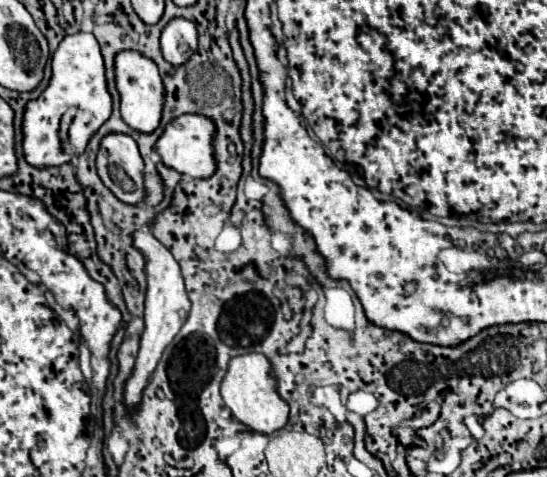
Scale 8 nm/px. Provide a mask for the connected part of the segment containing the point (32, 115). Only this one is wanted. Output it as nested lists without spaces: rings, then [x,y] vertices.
[[[78,32],[66,36],[60,42],[58,50],[52,56],[52,78],[46,90],[36,100],[30,100],[24,106],[22,148],[24,158],[30,165],[36,168],[50,168],[70,162],[72,156],[62,152],[58,140],[60,118],[70,106],[76,106],[76,114],[68,132],[68,142],[76,148],[76,154],[82,154],[90,136],[108,120],[112,112],[112,98],[106,90],[106,78],[104,78],[104,60],[94,34]]]

